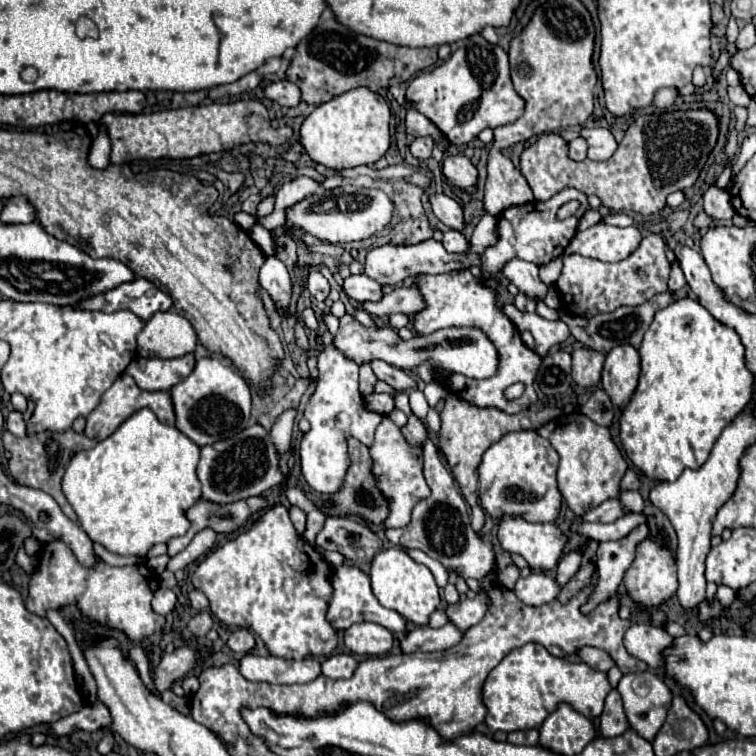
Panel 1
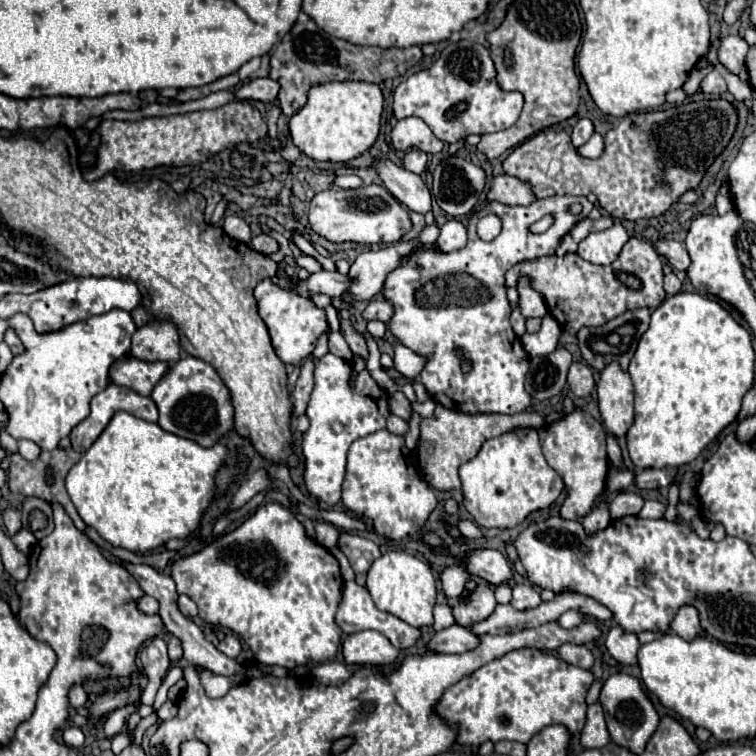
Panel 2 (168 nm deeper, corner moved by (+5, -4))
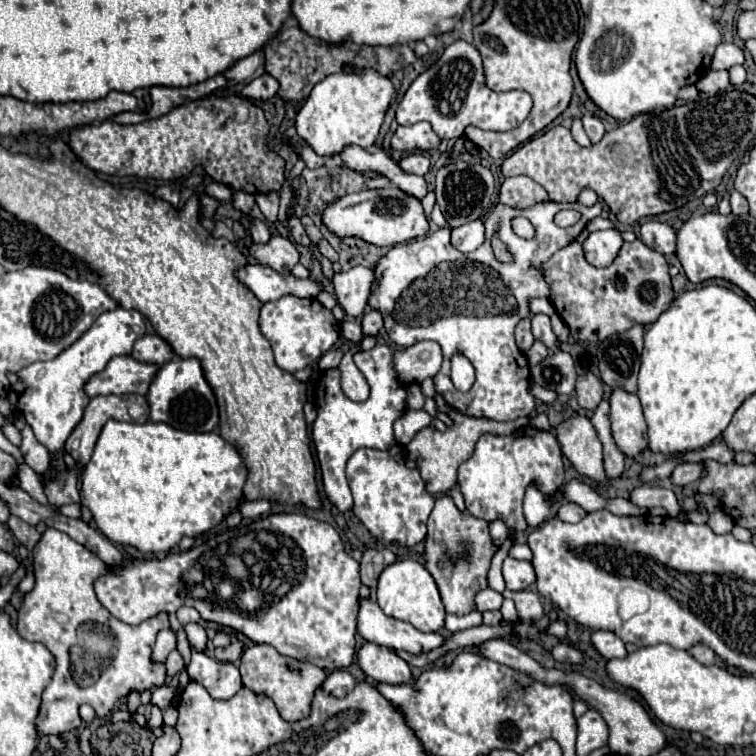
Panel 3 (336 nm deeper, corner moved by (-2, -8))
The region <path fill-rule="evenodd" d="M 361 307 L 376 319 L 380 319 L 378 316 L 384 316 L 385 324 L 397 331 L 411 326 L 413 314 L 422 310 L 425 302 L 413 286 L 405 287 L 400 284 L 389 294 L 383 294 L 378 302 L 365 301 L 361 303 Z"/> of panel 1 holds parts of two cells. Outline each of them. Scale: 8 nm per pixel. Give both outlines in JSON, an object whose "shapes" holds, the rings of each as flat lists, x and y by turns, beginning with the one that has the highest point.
{"shapes":[[[400,284,389,294,383,294,378,302,365,301,361,303,361,307,376,319,380,319,378,316,384,316,383,319,386,319,394,313,407,314,412,318,413,314,425,307,425,302,413,286,405,287,404,284]],[[394,313,389,315,385,320,385,324,390,325,390,328,400,330,400,328,409,327,412,324,412,318,407,314]]]}

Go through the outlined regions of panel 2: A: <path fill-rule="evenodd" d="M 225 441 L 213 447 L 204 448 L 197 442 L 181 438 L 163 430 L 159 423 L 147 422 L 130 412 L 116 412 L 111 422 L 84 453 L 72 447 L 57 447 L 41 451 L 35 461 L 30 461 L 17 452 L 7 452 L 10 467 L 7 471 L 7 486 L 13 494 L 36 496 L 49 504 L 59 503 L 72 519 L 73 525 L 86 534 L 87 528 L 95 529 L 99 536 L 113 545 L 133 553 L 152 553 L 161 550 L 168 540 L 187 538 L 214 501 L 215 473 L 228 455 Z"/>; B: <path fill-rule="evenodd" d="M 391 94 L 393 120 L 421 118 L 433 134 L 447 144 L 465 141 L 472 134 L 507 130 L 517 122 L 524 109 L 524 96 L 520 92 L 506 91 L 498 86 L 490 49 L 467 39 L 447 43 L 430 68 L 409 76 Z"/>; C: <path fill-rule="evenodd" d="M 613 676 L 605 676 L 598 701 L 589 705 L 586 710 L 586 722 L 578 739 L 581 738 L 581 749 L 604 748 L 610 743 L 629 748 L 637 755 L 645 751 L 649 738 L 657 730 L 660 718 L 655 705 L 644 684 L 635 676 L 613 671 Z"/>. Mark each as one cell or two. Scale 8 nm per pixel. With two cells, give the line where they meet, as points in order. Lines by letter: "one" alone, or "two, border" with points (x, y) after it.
A: two, border (82, 453), (66, 473), (64, 485), (68, 498), (76, 509), (78, 516), (88, 526)
B: one
C: two, border (598, 700), (602, 706), (605, 715), (604, 720), (612, 742)

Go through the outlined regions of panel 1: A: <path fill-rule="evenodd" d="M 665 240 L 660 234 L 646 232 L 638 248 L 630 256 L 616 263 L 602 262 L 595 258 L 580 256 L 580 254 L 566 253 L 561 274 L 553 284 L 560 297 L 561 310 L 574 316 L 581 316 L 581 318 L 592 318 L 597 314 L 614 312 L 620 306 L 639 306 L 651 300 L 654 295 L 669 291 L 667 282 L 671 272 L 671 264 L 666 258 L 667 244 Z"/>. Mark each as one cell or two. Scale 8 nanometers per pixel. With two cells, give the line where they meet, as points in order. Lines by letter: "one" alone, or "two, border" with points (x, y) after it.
A: one

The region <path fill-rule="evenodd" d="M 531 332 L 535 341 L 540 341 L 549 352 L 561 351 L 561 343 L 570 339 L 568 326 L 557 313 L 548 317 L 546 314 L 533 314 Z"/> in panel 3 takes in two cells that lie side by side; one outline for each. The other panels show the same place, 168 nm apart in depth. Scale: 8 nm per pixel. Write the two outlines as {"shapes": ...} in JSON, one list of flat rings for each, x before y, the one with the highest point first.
{"shapes":[[[557,313,552,314,552,316,549,318,551,319,552,331,554,331,554,334,556,334,556,337,558,337,558,341,563,343,564,341,569,340,569,329,564,320,562,320]],[[533,314,531,317,531,332,535,341,540,341,549,352,561,351,561,342,551,328,551,319,546,314]]]}

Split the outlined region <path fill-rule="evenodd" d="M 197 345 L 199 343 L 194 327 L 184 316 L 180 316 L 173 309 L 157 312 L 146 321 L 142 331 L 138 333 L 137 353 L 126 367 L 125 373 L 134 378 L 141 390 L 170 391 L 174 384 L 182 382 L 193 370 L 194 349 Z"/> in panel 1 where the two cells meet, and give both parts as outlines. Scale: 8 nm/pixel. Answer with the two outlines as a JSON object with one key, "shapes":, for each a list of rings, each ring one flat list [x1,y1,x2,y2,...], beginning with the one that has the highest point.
{"shapes":[[[175,310,157,312,146,321,137,336,136,356,178,358,194,353,198,338,194,327]],[[190,353,178,358,133,357,125,373,134,378,141,390,148,392,170,391,178,382,190,375,195,365,195,354]]]}

